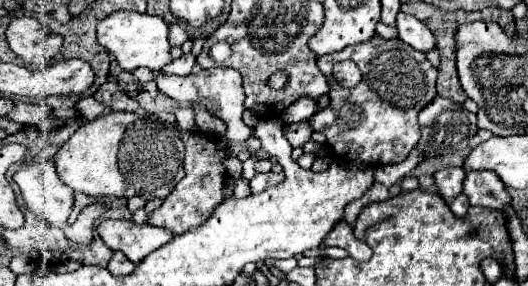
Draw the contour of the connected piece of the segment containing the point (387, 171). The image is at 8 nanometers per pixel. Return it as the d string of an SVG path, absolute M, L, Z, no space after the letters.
M415 147L401 163L387 164L374 168L374 179L390 188L398 180L410 175L420 162L420 153Z

